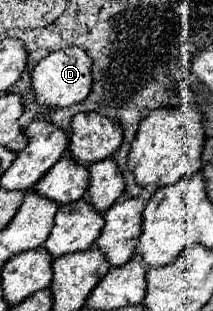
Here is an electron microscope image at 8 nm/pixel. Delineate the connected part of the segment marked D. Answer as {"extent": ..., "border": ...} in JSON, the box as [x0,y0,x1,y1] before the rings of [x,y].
{"extent":[32,47,92,107],"border":[[[68,47],[50,53],[32,69],[32,91],[36,101],[46,107],[70,107],[82,103],[92,91],[92,63],[80,47]]]}

